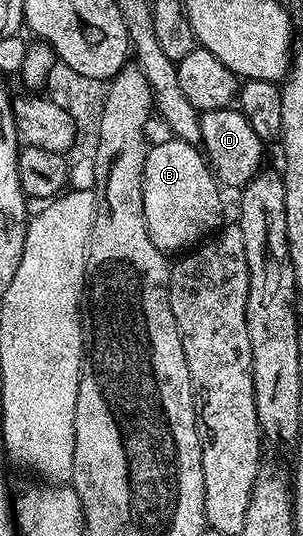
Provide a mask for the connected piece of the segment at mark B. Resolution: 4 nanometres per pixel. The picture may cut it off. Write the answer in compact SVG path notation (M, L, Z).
M174 138L153 144L144 162L144 216L152 243L164 254L177 254L218 229L223 212L218 187L218 179L198 147Z

